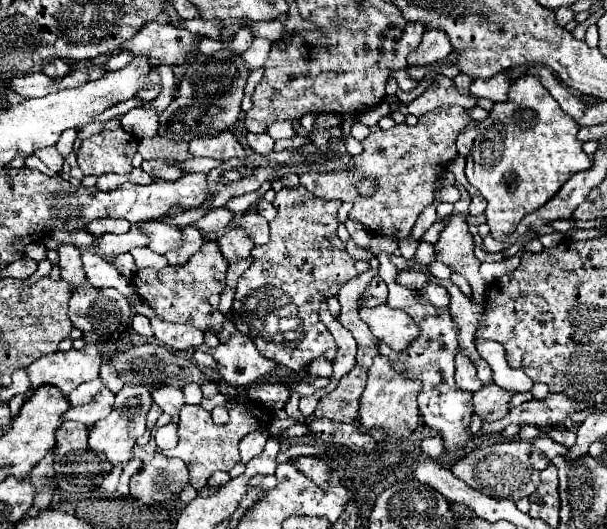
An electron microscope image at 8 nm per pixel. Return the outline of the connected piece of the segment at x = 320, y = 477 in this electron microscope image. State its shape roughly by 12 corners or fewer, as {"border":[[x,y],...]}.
{"border":[[296,457],[296,467],[322,489],[328,467],[318,457]]}

